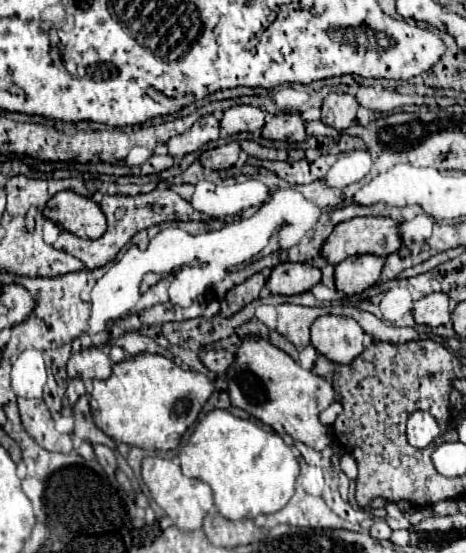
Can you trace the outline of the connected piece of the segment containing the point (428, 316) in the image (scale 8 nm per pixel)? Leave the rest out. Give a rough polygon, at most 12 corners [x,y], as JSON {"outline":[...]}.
{"outline":[[428,294],[414,302],[416,324],[432,328],[450,322],[446,294]]}

